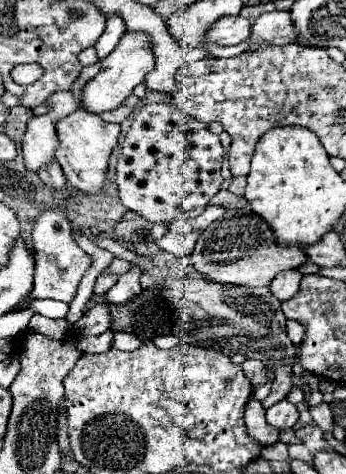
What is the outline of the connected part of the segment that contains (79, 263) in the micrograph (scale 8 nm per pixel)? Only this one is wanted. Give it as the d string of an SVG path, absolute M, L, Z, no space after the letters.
M64 204L50 206L34 222L32 228L32 242L34 242L34 258L36 258L36 284L32 290L32 298L54 298L62 302L72 302L76 296L80 280L86 276L86 270L90 268L90 256L86 258L86 252L74 242L72 238L72 226L68 220L68 210Z

